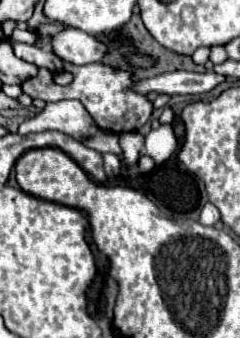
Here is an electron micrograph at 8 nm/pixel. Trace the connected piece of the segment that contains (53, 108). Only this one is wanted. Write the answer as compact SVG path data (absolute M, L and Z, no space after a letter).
M57 101L47 103L43 111L39 111L35 117L25 119L19 125L19 133L41 133L41 131L61 131L75 141L83 141L87 137L93 137L99 127L93 121L93 117L87 113L87 109L79 101Z

